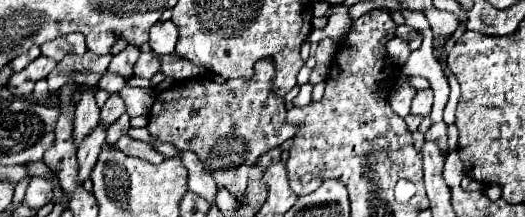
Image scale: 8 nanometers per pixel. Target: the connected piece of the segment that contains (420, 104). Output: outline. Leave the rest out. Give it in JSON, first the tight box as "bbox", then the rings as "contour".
{"bbox":[412,89,432,117],"contour":[[[418,89],[412,99],[412,113],[426,117],[432,109],[432,89]]]}

